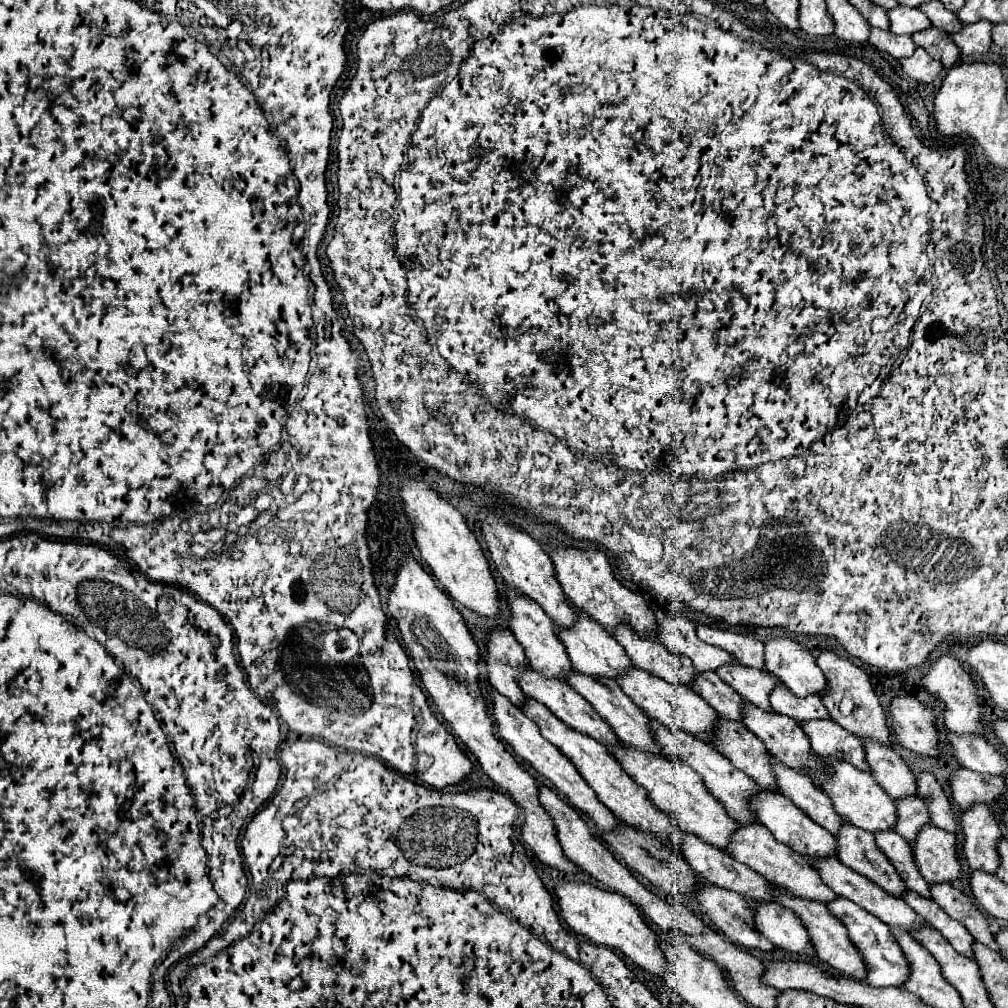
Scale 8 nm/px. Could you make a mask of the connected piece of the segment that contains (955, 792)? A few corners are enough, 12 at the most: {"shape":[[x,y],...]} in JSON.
{"shape":[[958,768],[948,780],[954,802],[972,802],[998,798],[998,776]]}

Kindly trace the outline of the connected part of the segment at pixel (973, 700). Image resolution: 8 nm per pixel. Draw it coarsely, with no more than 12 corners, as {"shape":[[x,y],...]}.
{"shape":[[950,656],[920,688],[940,702],[952,732],[982,734],[982,704],[970,674]]}

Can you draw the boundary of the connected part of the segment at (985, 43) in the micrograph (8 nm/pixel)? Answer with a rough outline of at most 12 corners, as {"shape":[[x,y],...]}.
{"shape":[[982,20],[952,34],[964,56],[992,46],[992,24]]}

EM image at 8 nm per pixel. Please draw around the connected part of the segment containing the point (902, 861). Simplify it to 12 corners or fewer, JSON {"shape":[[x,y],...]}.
{"shape":[[894,830],[874,832],[878,850],[886,854],[906,886],[930,898],[910,844]]}

